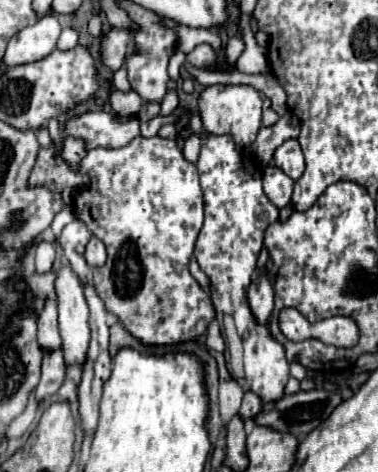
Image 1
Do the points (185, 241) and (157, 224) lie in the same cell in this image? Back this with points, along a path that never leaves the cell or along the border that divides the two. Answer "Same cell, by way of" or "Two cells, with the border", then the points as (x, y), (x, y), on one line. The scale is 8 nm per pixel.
Same cell, by way of (173, 230)

